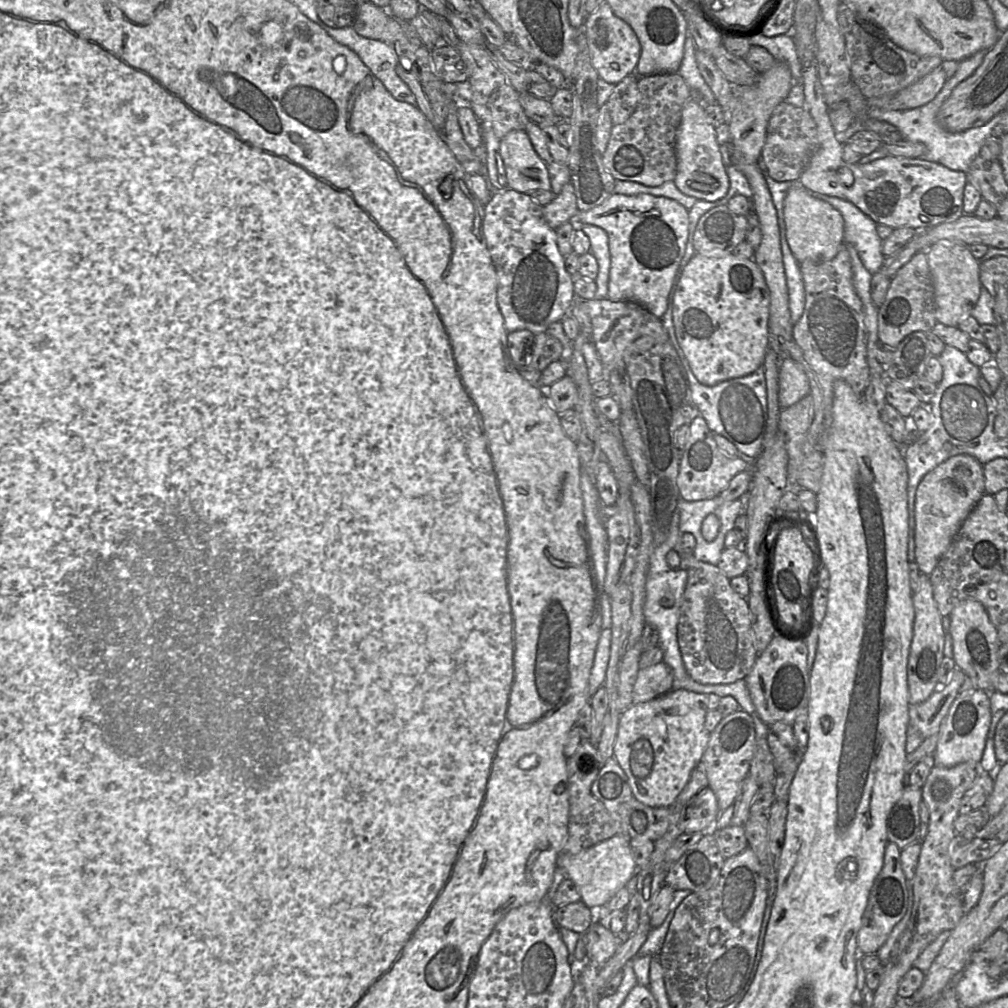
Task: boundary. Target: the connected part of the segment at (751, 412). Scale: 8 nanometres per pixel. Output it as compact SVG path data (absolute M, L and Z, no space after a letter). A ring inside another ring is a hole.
M677 271L669 292L667 310L661 318L661 321L687 374L692 399L700 415L705 419L709 429L713 433L725 437L733 443L741 453L755 458L756 460L763 450L763 440L768 421L768 402L764 365L747 376L726 380L714 386L703 385L696 379L683 350L677 342L673 324L673 298L680 277L681 271Z

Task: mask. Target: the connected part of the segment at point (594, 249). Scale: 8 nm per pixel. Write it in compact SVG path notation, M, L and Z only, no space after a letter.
M576 224L575 230L582 230L589 238L590 253L598 263L598 275L594 280L597 287L594 299L606 299L610 273L608 235L602 228L590 224Z

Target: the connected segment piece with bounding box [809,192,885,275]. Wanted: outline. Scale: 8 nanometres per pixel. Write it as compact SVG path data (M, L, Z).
M809 193L828 202L840 212L844 220L844 244L851 244L856 249L862 264L871 275L879 271L885 257L881 252L882 240L876 231L877 224L847 200Z

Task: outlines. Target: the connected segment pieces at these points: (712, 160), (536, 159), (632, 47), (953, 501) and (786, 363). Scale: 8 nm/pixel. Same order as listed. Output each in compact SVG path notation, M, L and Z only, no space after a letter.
M688 100L682 109L681 121L675 141L676 176L673 180L685 195L714 202L726 196L730 182L722 163L715 128L711 125L703 106Z
M525 131L507 133L499 152L510 189L522 193L551 189L547 163L537 155Z
M606 2L587 15L584 21L584 32L590 50L591 63L601 79L616 85L626 76L635 73L641 53L639 40L633 29L615 16Z
M958 454L929 471L920 481L914 505L915 561L929 575L950 546L961 525L985 494L983 465L969 454Z
M783 359L778 374L778 399L781 410L797 403L808 394L809 380L801 365L794 360Z

